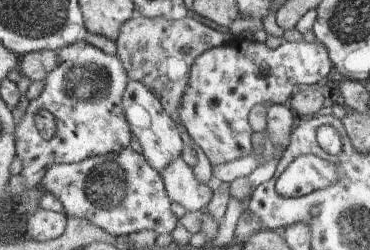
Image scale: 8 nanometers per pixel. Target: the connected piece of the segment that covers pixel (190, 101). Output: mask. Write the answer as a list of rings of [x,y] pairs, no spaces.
[[[238,37],[224,47],[204,52],[193,63],[188,87],[185,89],[184,98],[178,110],[182,124],[213,165],[249,156],[254,152],[252,134],[255,132],[249,120],[250,112],[263,102],[288,104],[293,96],[293,88],[297,84],[318,86],[325,81],[333,66],[328,48],[319,40],[283,41],[279,47],[273,49],[265,43]]]

